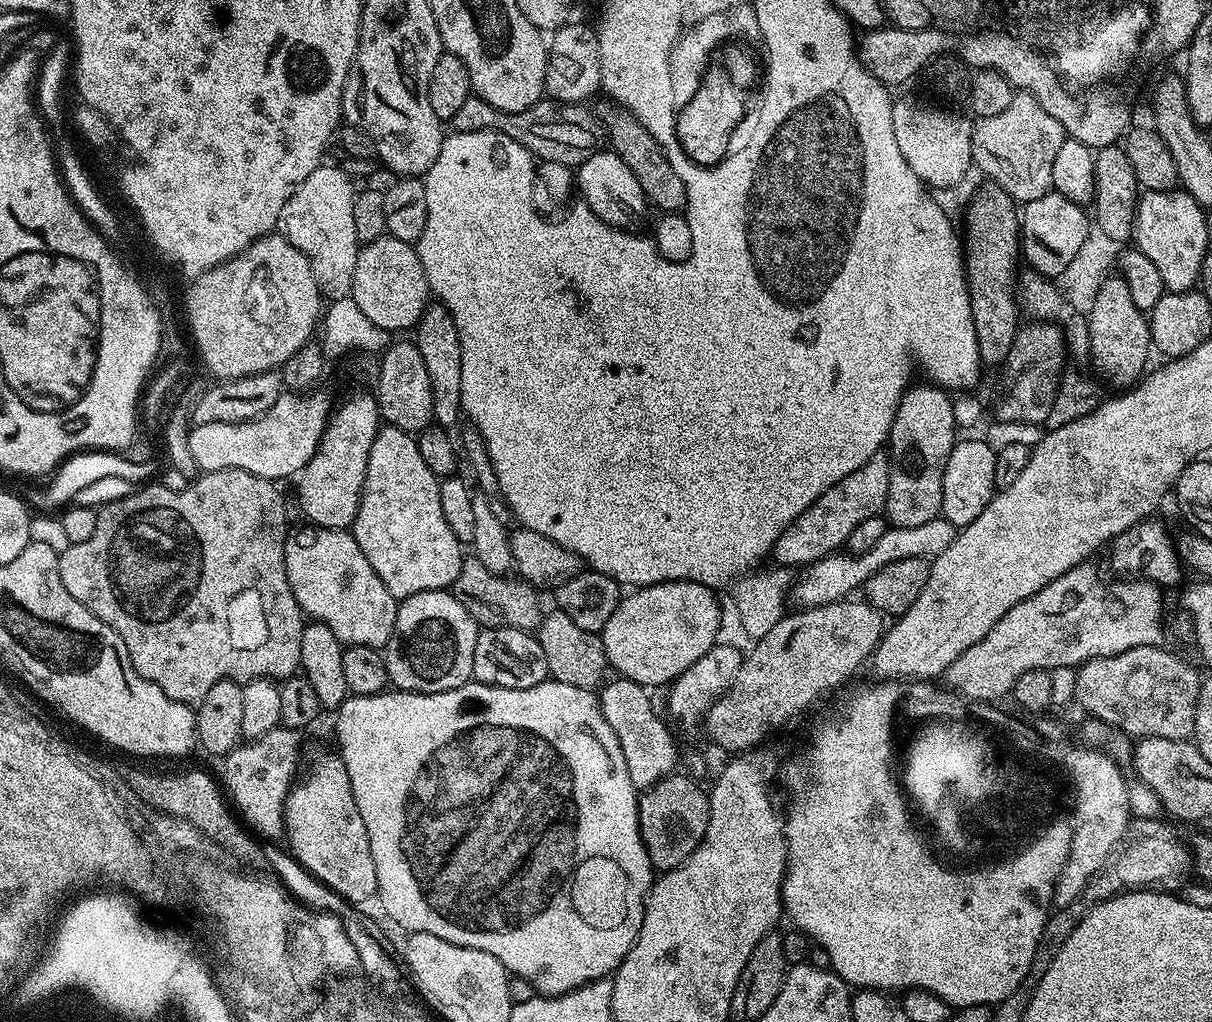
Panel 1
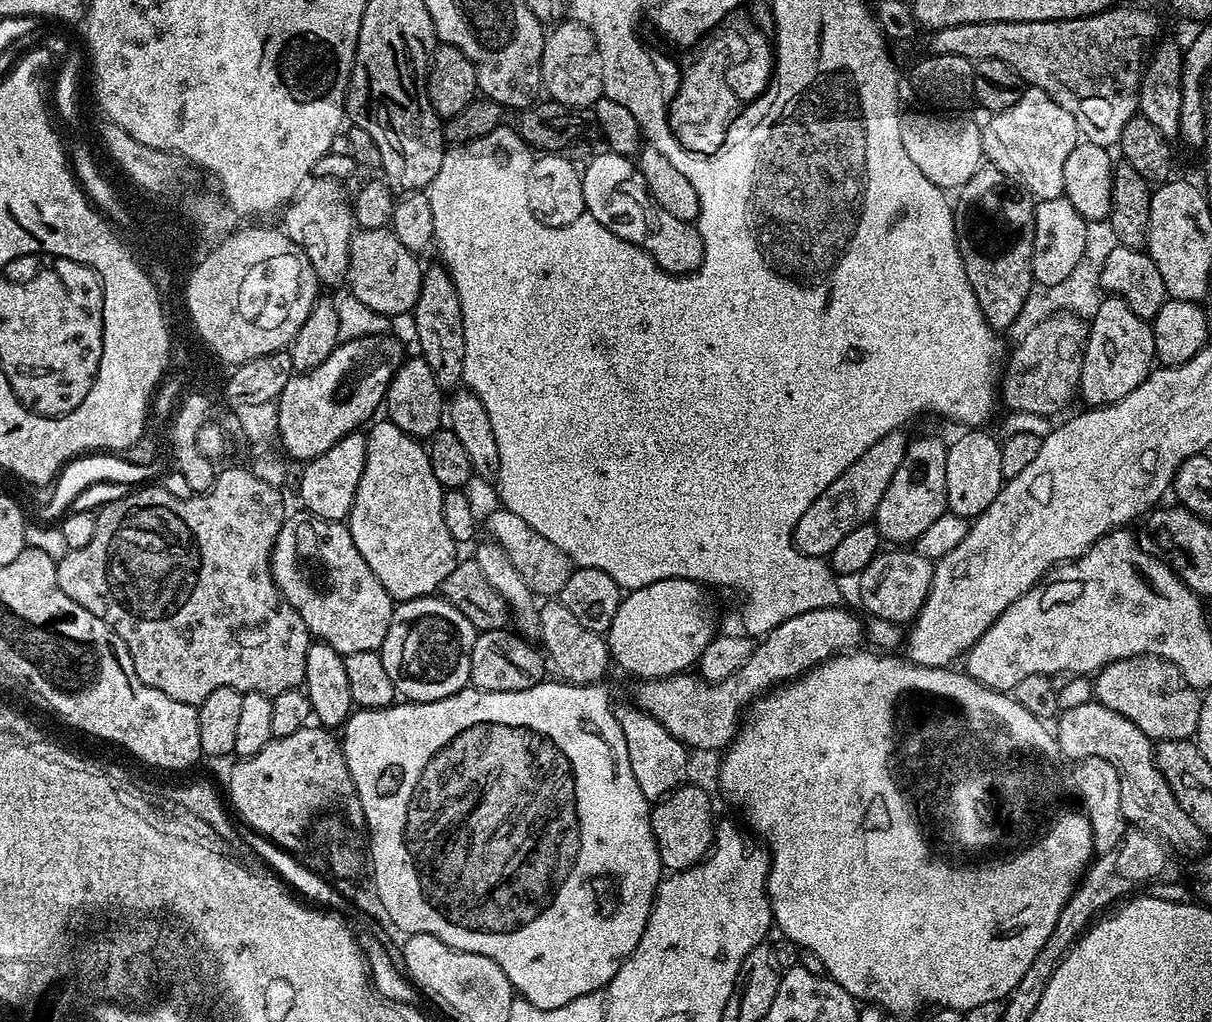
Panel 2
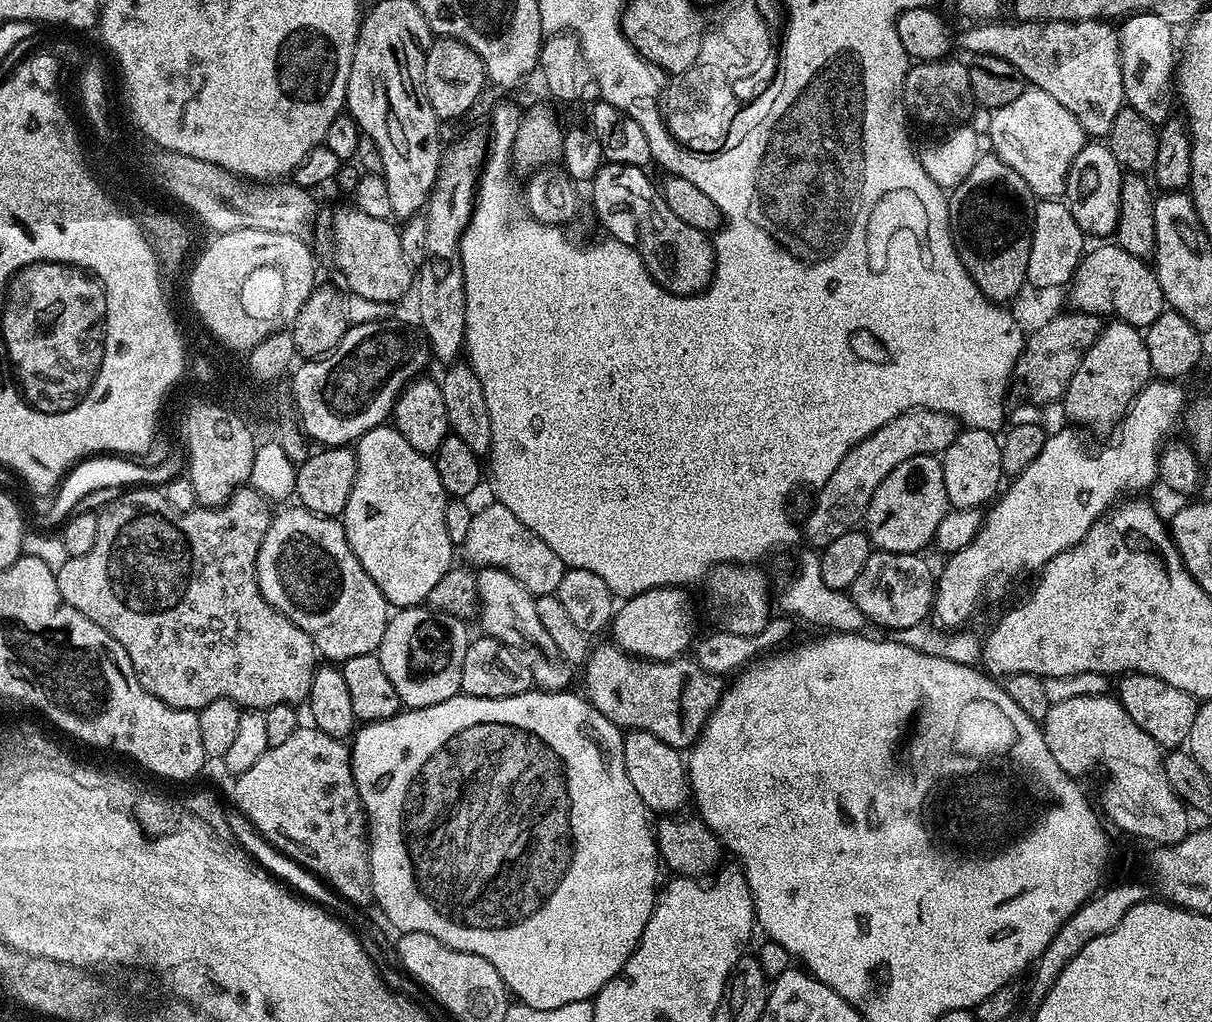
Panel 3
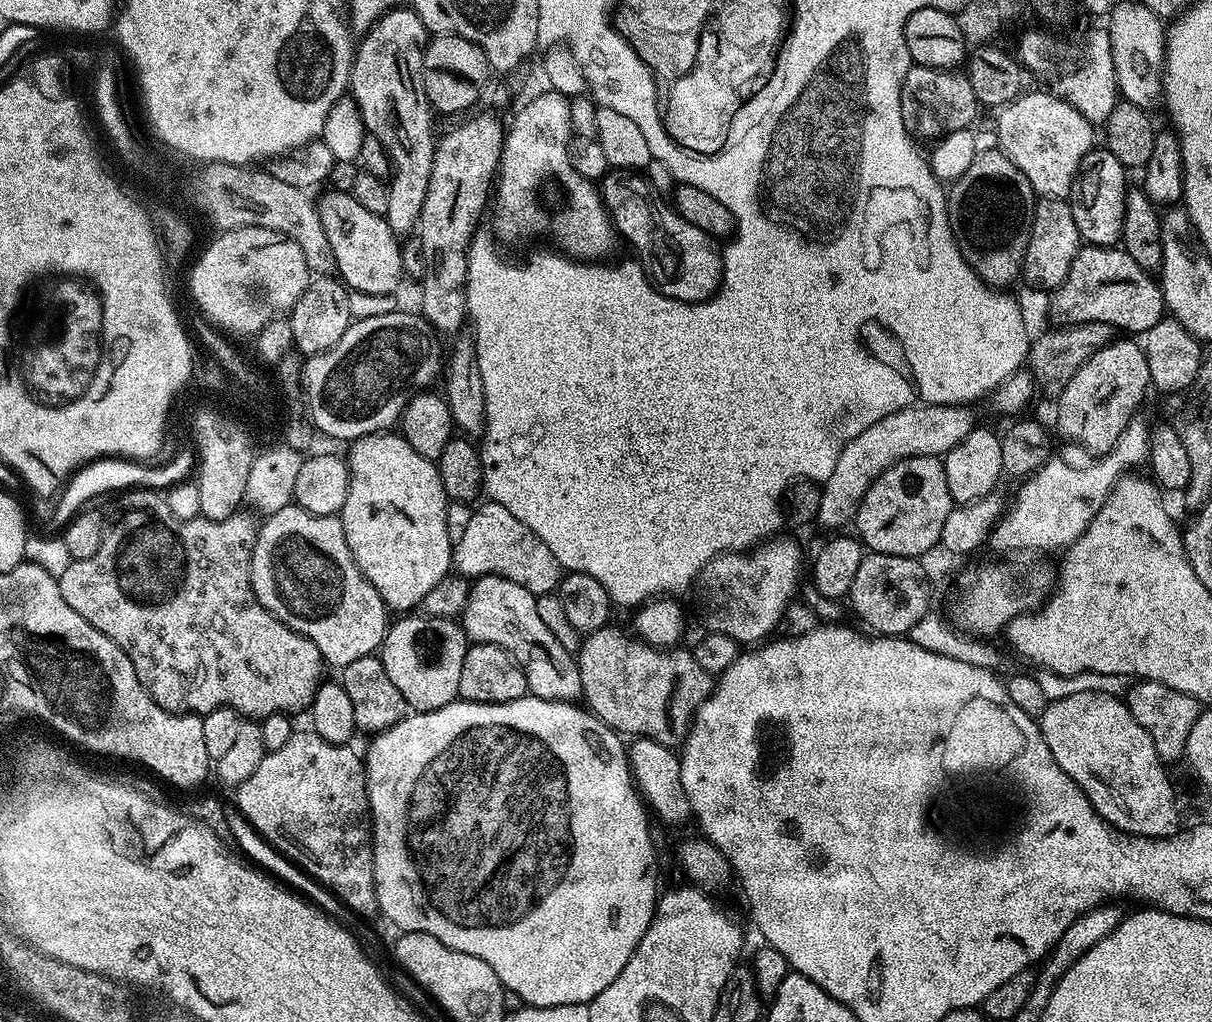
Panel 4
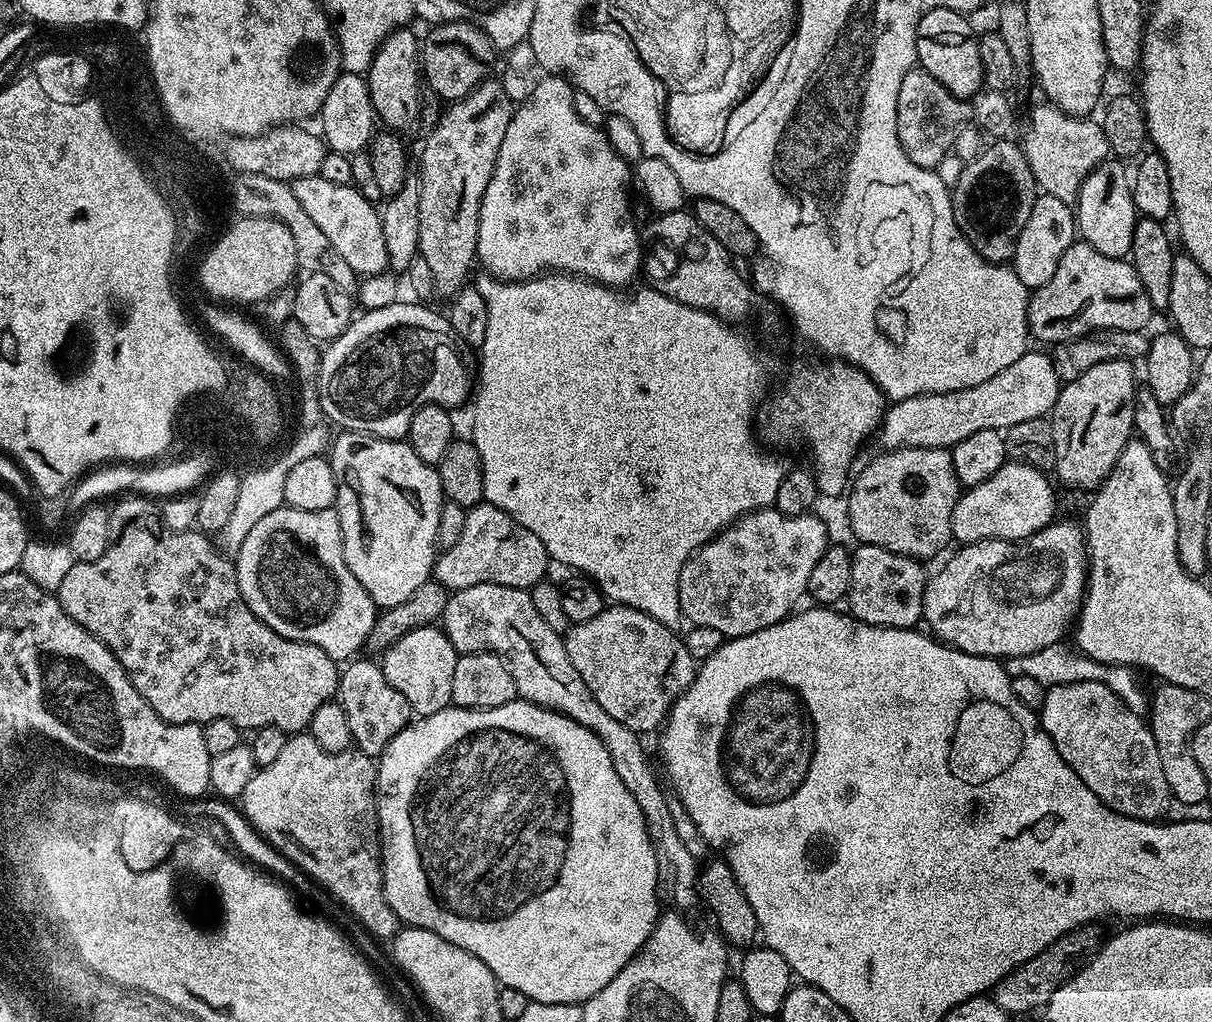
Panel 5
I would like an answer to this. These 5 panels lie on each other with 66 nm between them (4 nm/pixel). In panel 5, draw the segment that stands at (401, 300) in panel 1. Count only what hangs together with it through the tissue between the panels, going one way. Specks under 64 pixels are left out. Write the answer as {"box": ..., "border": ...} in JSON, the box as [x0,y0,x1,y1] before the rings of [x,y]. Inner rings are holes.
{"box":[291,176,388,278],"border":[[[307,176],[291,183],[298,202],[358,276],[371,278],[385,273],[388,268],[388,255],[379,211],[361,195],[358,188],[349,183],[336,184],[323,176]]]}

